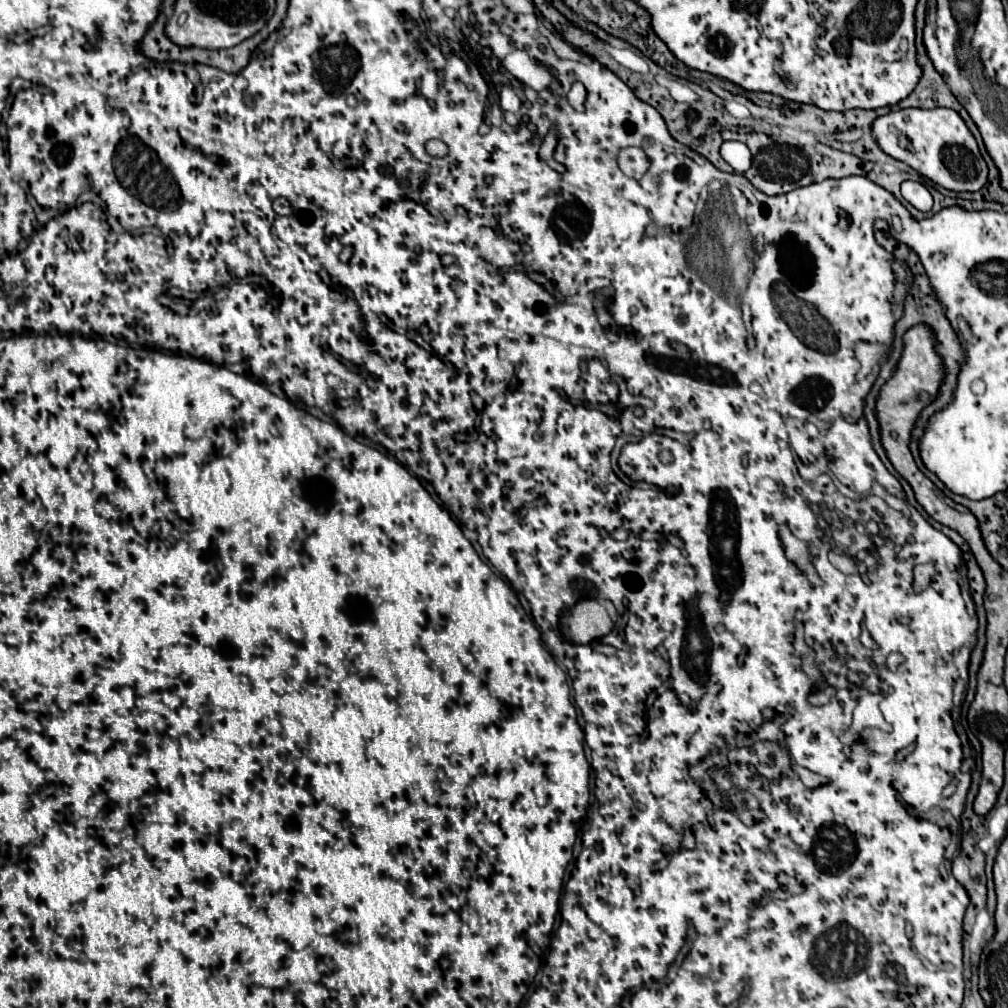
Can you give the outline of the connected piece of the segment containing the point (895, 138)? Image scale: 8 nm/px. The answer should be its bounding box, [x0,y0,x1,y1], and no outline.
[872,108,988,192]

